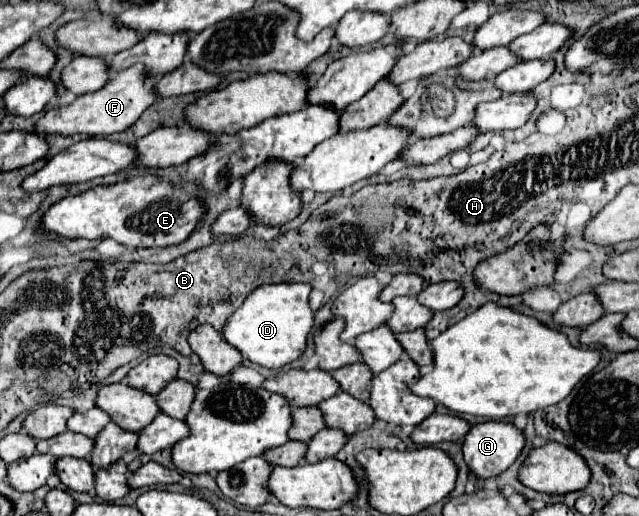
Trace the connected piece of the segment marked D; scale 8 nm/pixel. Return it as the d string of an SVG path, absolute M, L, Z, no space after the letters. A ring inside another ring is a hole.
M263 284L255 288L245 302L227 318L223 338L253 364L263 368L281 368L307 346L307 334L313 326L313 310L309 308L309 284Z

